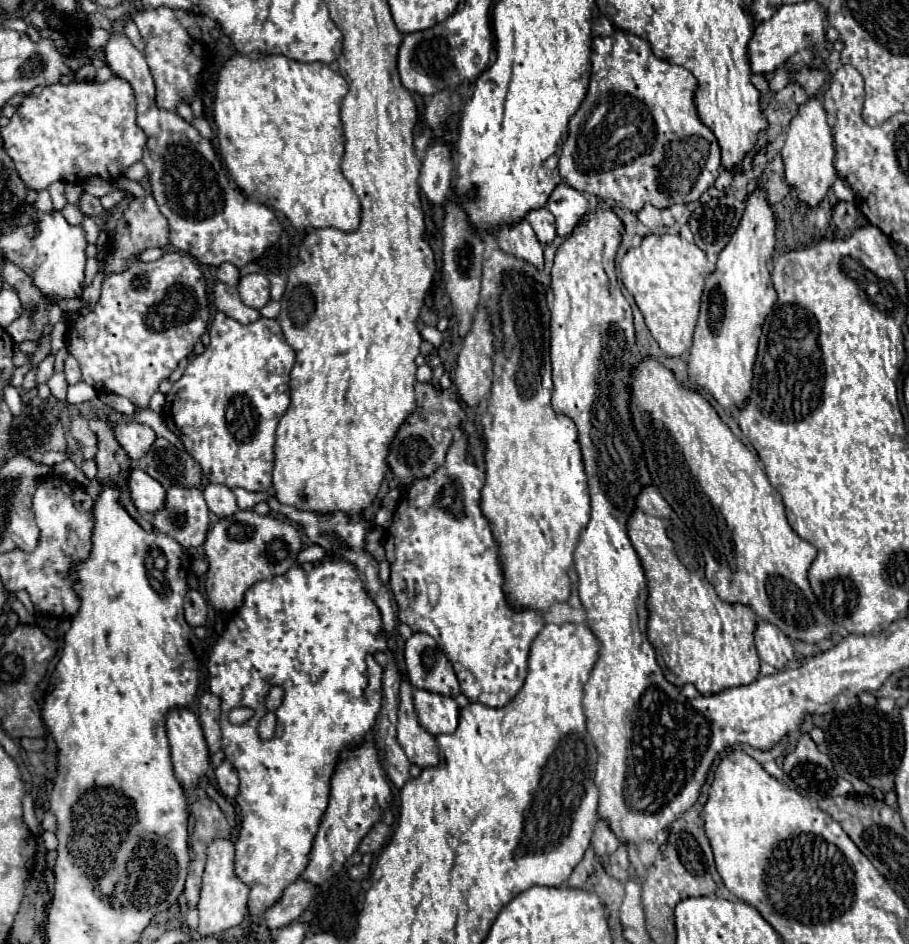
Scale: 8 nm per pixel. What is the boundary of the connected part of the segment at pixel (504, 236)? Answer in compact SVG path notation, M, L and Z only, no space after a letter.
M521 221L513 225L513 229L501 227L495 233L495 241L501 251L531 263L537 271L543 271L543 245L537 241L529 221Z

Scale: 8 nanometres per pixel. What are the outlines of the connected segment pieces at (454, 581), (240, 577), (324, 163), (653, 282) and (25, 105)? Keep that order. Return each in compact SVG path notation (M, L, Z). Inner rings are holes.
M463 433L451 443L443 467L439 467L431 477L415 481L399 501L385 541L387 561L391 565L389 585L399 605L399 621L407 623L413 631L429 633L437 645L441 645L453 663L461 691L467 699L489 707L503 707L517 695L527 677L529 649L543 629L543 619L537 611L515 611L505 601L499 551L489 523L479 509L485 473L467 463L467 449L469 439ZM431 581L439 585L439 599L435 605L431 605L427 597L427 585Z
M245 509L237 511L233 517L219 519L209 529L203 549L209 561L209 571L205 579L209 601L219 611L233 611L241 605L245 589L249 589L255 581L283 575L289 567L297 563L301 537L291 523Z
M233 55L219 71L213 119L217 127L219 153L225 159L229 177L249 199L281 211L295 229L337 227L341 231L353 231L359 225L359 197L341 173L345 141L339 109L347 91L347 81L325 63L299 63L285 55L265 55L259 59Z
M647 235L641 245L629 249L619 265L619 275L625 289L633 295L641 309L645 323L667 357L681 357L691 349L693 329L699 317L701 293L705 279L713 273L715 265L707 261L705 253L681 239L679 235Z
M111 77L105 83L57 83L43 87L37 97L27 95L1 129L1 139L7 155L15 163L15 171L35 191L43 191L55 181L81 183L91 175L115 181L129 165L141 161L147 141L135 123L131 85L119 77Z

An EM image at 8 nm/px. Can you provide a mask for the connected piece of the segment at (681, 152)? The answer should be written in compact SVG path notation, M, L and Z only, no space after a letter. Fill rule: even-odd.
M621 29L609 37L595 37L591 47L589 91L569 121L569 135L559 157L557 169L561 179L581 193L585 191L611 205L621 205L635 215L645 205L667 209L677 203L699 201L719 177L721 153L713 133L697 117L693 103L695 89L697 79L685 67L657 59L647 39Z

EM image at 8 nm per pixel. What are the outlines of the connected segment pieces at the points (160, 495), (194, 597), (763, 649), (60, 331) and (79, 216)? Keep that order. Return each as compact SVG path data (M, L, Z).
M141 469L131 471L131 475L129 475L129 491L131 491L131 499L133 499L135 507L141 513L155 515L157 511L161 511L165 507L167 491L163 489L163 485L159 481L149 477Z
M189 591L185 595L185 619L189 623L191 629L205 625L207 621L207 607L205 607L205 599L199 591Z
M759 623L755 631L755 647L761 661L767 661L775 669L783 669L789 661L795 659L791 641L773 625Z
M59 321L59 323L55 323L53 333L51 333L51 349L49 349L49 355L55 355L63 347L67 347L67 323L65 321Z
M67 203L67 205L61 209L61 213L63 213L63 217L67 219L69 225L79 225L79 223L83 221L83 213L79 211L77 205L69 205L69 203Z

